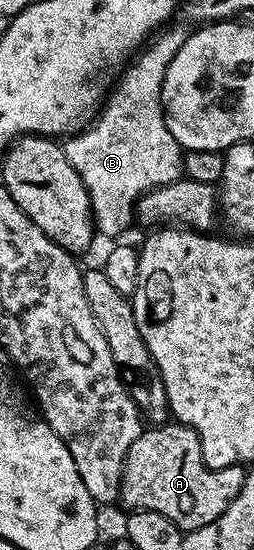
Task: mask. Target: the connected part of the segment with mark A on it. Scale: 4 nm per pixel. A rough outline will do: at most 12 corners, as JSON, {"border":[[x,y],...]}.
{"border":[[194,429],[141,430],[126,453],[119,502],[181,531],[228,505]]}

